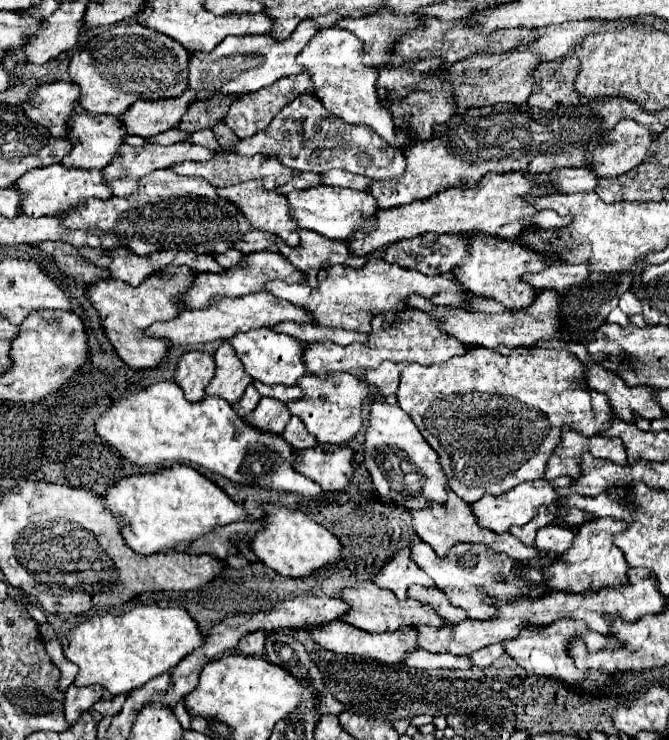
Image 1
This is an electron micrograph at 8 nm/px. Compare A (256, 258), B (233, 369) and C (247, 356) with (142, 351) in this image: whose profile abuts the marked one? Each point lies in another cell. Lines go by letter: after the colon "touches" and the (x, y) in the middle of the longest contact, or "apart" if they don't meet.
A: touches (188, 289)
B: apart
C: apart

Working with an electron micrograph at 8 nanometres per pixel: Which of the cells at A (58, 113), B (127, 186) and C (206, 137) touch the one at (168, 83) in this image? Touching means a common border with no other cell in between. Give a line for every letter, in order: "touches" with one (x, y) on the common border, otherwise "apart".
A: touches (79, 90)
B: apart
C: apart

